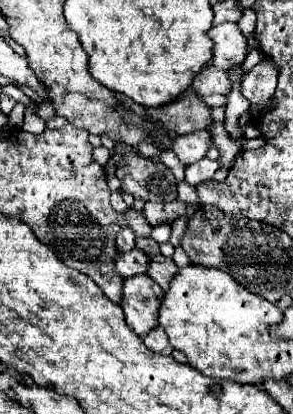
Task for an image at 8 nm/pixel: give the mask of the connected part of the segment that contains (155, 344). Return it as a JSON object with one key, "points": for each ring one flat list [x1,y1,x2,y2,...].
{"points":[[154,327,154,329,144,337,144,343,146,343,148,349,152,349,152,351,156,351,156,353,160,353,160,355,170,355,170,353,174,351,174,347,170,345,170,341,168,341,168,337,166,337,166,333,164,333,162,327]]}

